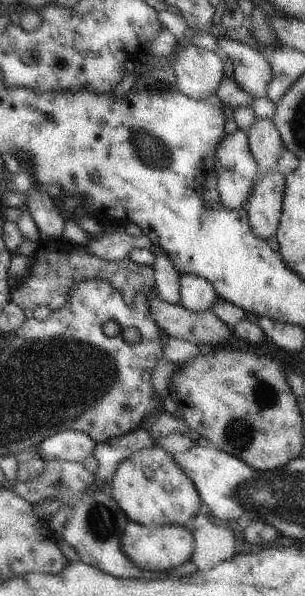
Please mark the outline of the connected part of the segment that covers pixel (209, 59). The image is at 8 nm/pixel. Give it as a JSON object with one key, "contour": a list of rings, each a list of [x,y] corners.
{"contour":[[[194,44],[182,46],[171,66],[172,85],[181,94],[202,101],[216,94],[225,72],[223,58]]]}

